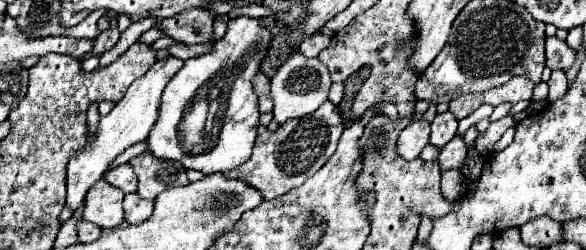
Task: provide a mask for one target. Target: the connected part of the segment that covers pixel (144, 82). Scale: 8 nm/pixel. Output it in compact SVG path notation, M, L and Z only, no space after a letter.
M177 57L161 59L161 61L157 61L151 67L151 71L147 75L143 75L137 81L133 81L133 85L129 87L125 97L115 105L115 109L109 115L103 115L99 119L97 131L89 133L87 139L85 139L85 145L69 157L69 163L67 163L67 199L65 199L65 207L67 209L75 211L83 203L85 193L89 191L89 187L93 183L97 183L99 179L103 179L103 175L109 169L111 161L119 153L123 153L131 145L147 139L149 129L153 127L155 117L157 117L161 91L165 89L165 83L181 69L181 63L183 61L177 59Z

